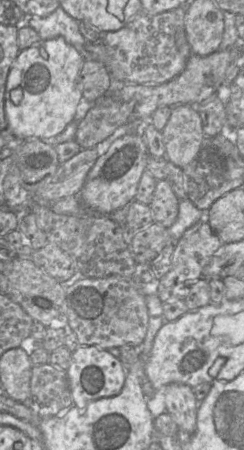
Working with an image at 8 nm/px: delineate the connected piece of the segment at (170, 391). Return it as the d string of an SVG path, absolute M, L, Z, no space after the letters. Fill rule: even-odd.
M171 383L165 387L166 410L186 434L193 434L196 429L199 401L194 389L182 383Z

